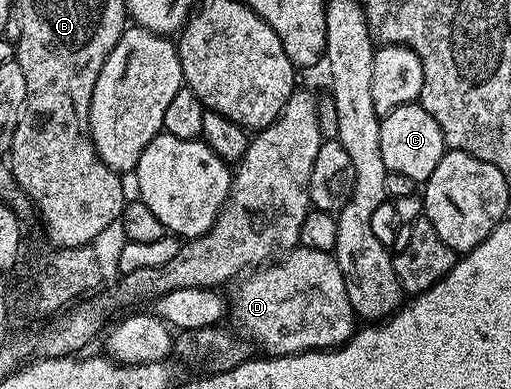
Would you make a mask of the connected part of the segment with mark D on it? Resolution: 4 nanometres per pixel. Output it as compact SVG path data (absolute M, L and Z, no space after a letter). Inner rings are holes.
M295 248L276 263L250 272L236 285L233 301L231 297L232 328L269 357L335 349L344 345L355 332L351 299L347 299L347 287L337 258L330 252Z

